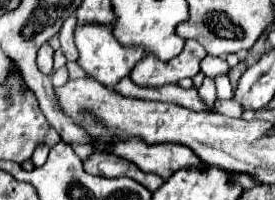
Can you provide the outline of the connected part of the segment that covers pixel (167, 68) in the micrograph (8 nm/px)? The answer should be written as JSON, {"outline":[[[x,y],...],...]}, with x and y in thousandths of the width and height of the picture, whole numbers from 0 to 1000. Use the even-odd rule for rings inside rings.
{"outline":[[[680,200],[665,260],[615,310],[571,300],[571,280],[527,270],[469,370],[505,430],[600,430],[636,420],[658,390],[709,380],[724,360],[724,310],[745,290],[745,240],[716,200]]]}

